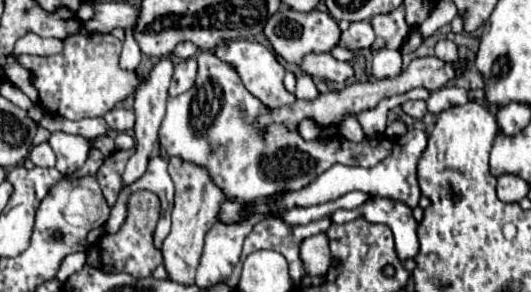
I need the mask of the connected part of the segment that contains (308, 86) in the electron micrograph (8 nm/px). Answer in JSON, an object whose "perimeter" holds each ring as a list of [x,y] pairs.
{"perimeter":[[[303,73],[303,75],[297,77],[297,89],[295,89],[295,95],[297,95],[297,99],[315,99],[315,97],[319,95],[319,91],[317,91],[317,87],[315,87],[311,75]]]}

